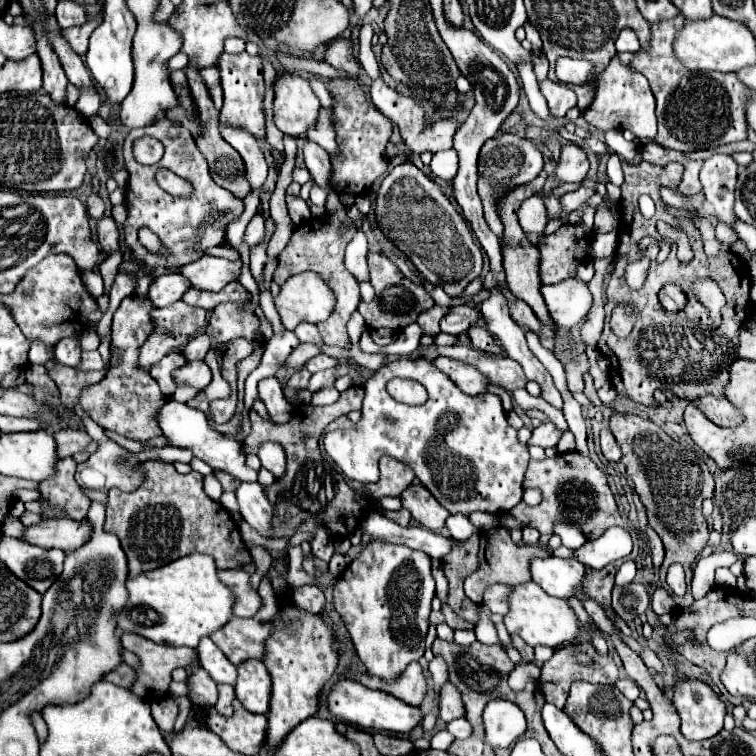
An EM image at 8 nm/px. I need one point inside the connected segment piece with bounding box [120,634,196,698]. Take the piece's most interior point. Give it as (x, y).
(156, 662)

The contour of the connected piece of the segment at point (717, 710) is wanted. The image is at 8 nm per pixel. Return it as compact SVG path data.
M680 678L672 702L682 718L682 734L688 740L706 740L722 730L726 704L710 686Z

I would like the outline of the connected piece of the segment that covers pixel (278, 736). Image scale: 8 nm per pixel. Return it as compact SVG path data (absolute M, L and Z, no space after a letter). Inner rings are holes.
M284 590L280 594L280 602L284 604L284 610L280 610L272 622L274 630L270 638L264 642L264 658L262 658L272 680L272 696L270 696L270 712L268 712L270 746L278 746L294 726L314 716L314 712L318 710L318 694L322 686L330 680L338 664L338 652L334 648L332 628L328 628L328 624L320 614L310 614L294 606L290 602L288 592L290 590Z

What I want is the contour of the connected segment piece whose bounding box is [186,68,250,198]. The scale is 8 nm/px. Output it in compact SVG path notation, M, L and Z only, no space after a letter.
M188 68L186 76L188 76L188 86L190 86L190 92L192 92L192 100L194 100L196 110L198 110L200 130L202 130L200 136L196 136L196 144L208 160L210 176L218 186L230 190L236 198L246 198L250 194L250 188L248 188L248 180L244 180L244 162L240 160L240 154L228 142L224 142L224 138L220 136L220 132L218 132L218 110L214 108L212 98L208 96L208 90L206 90L202 78L198 76L198 70Z

